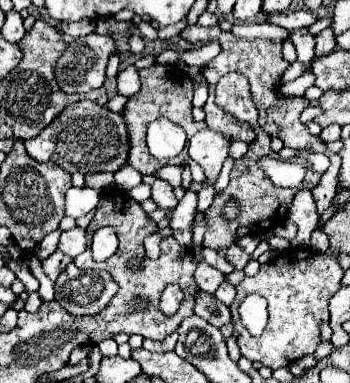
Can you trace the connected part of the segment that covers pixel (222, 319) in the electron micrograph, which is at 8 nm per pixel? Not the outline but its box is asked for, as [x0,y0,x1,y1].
[194,290,230,328]

